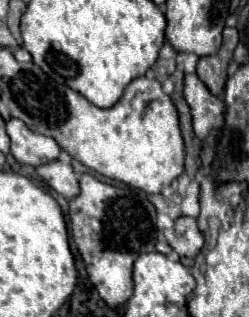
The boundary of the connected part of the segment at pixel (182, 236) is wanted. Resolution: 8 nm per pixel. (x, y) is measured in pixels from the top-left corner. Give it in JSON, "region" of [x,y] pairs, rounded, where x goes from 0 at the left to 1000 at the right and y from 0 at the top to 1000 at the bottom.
{"region":[[[715,685],[699,710],[659,729],[659,741],[723,811],[787,811],[819,773],[819,741],[779,685]]]}

